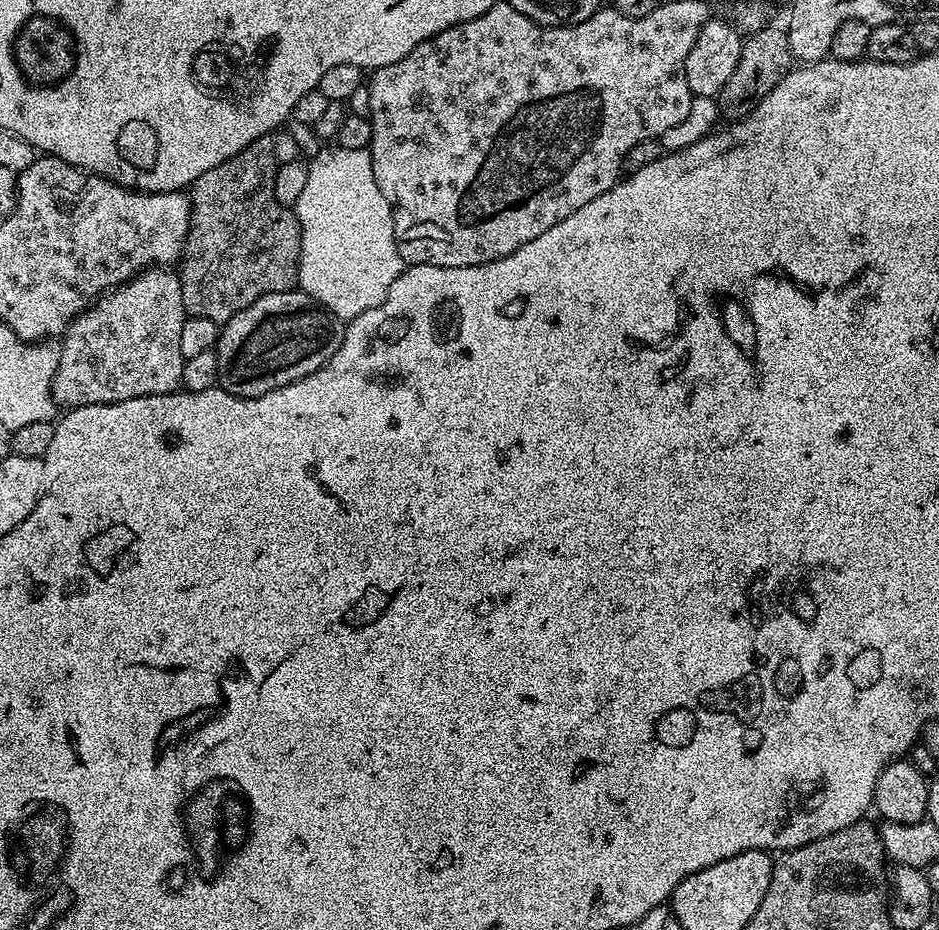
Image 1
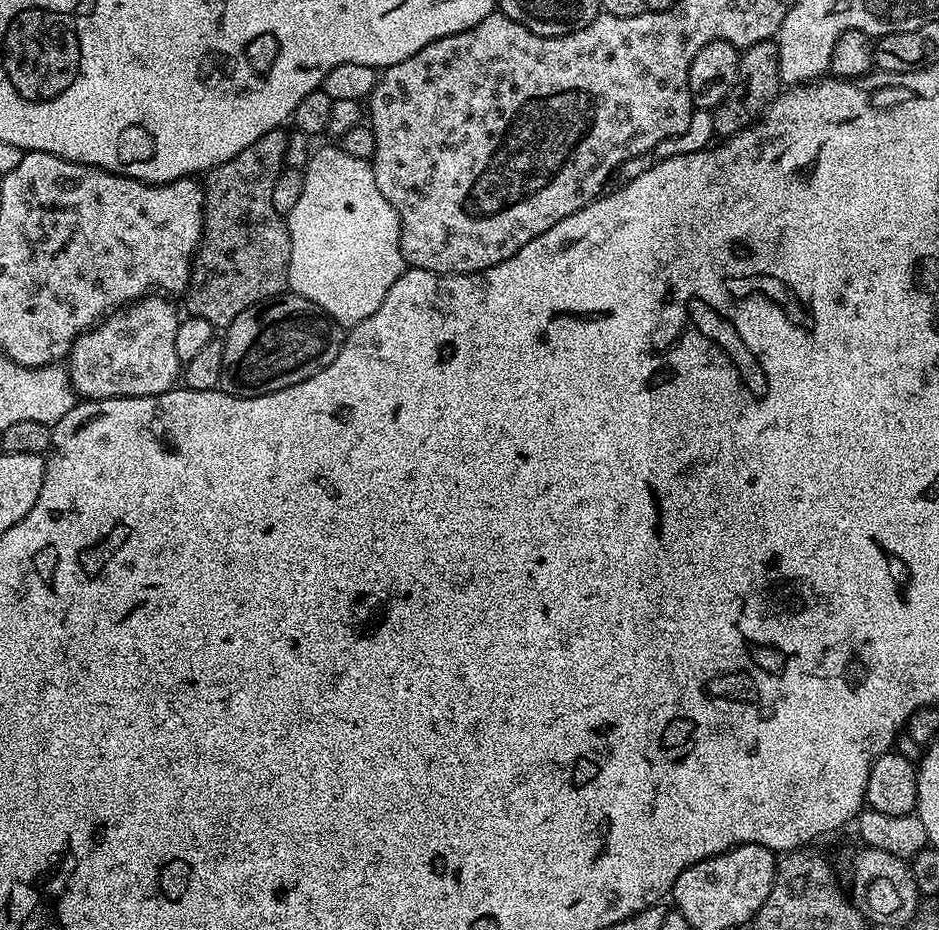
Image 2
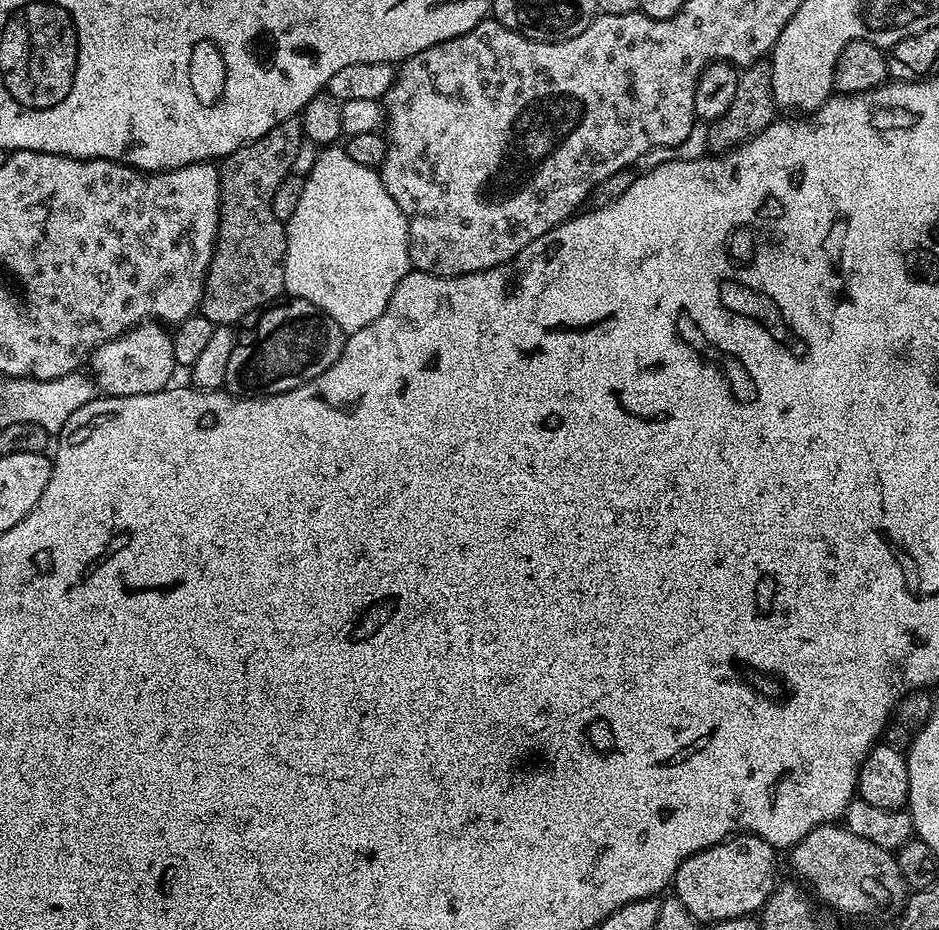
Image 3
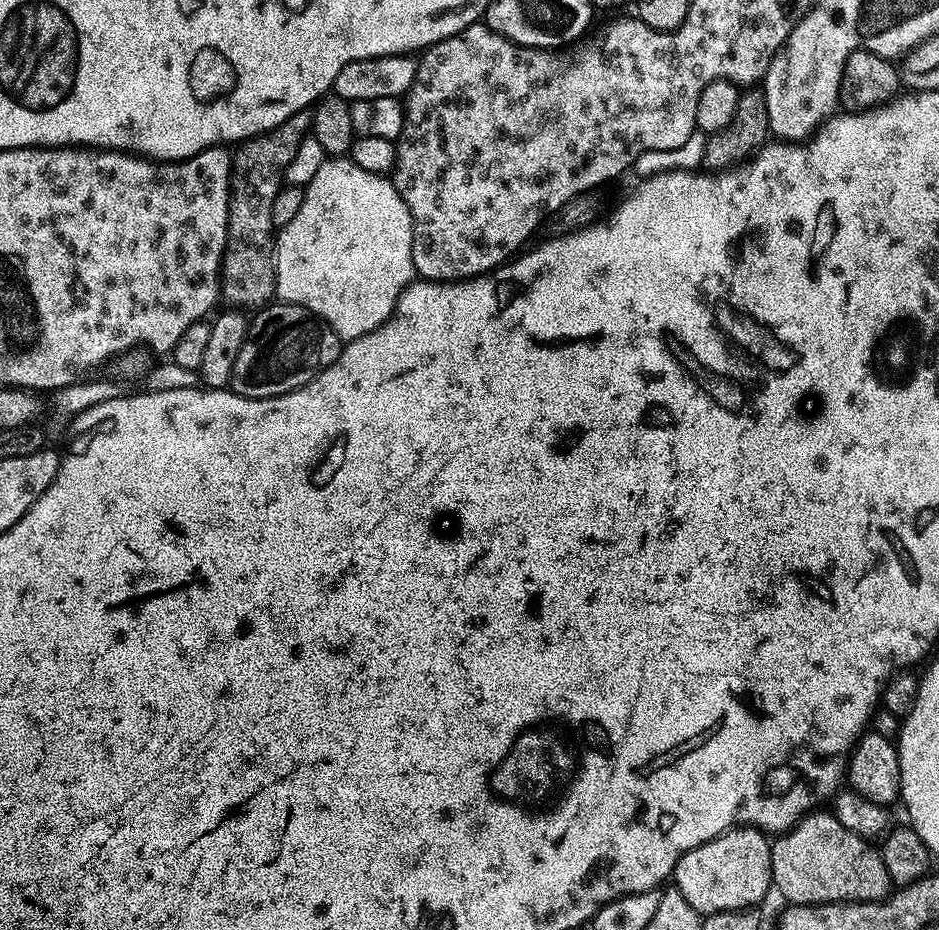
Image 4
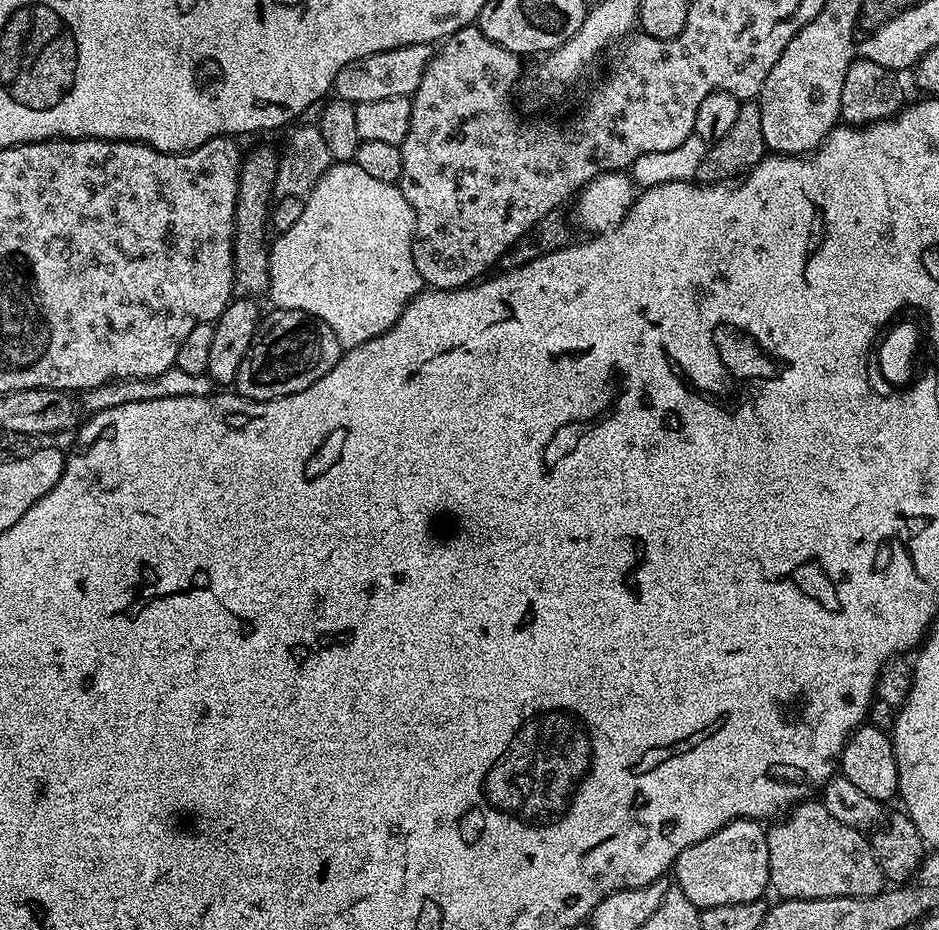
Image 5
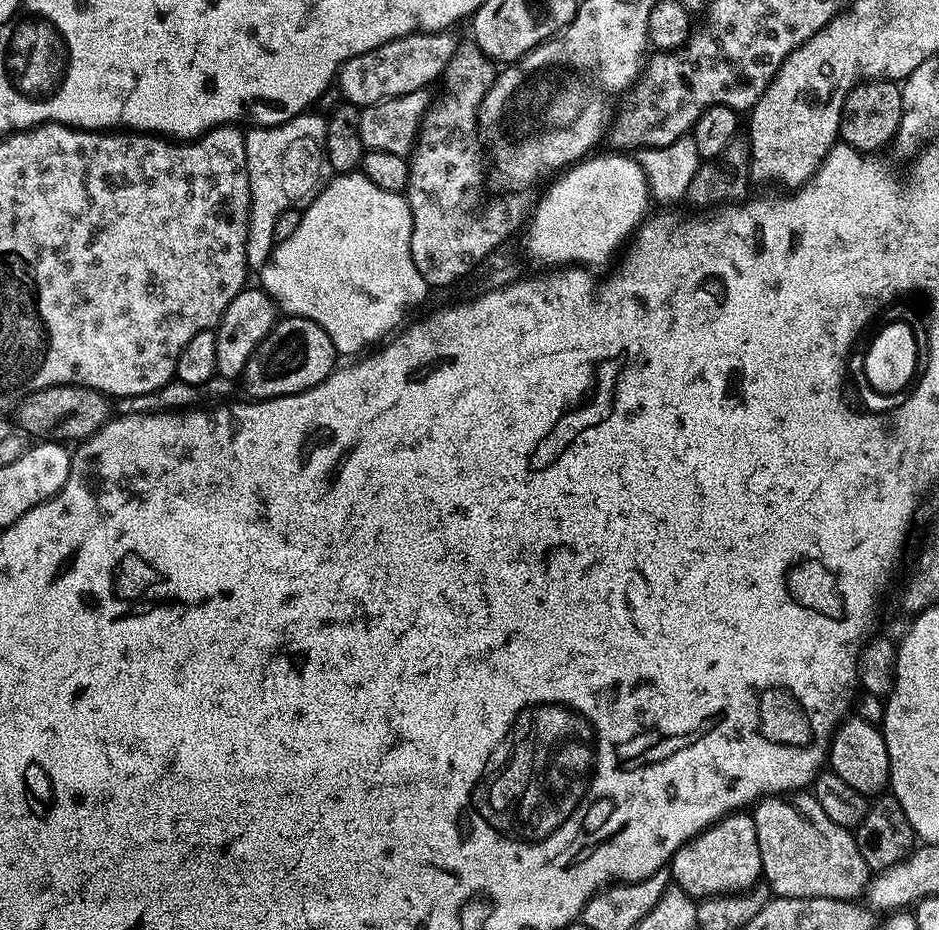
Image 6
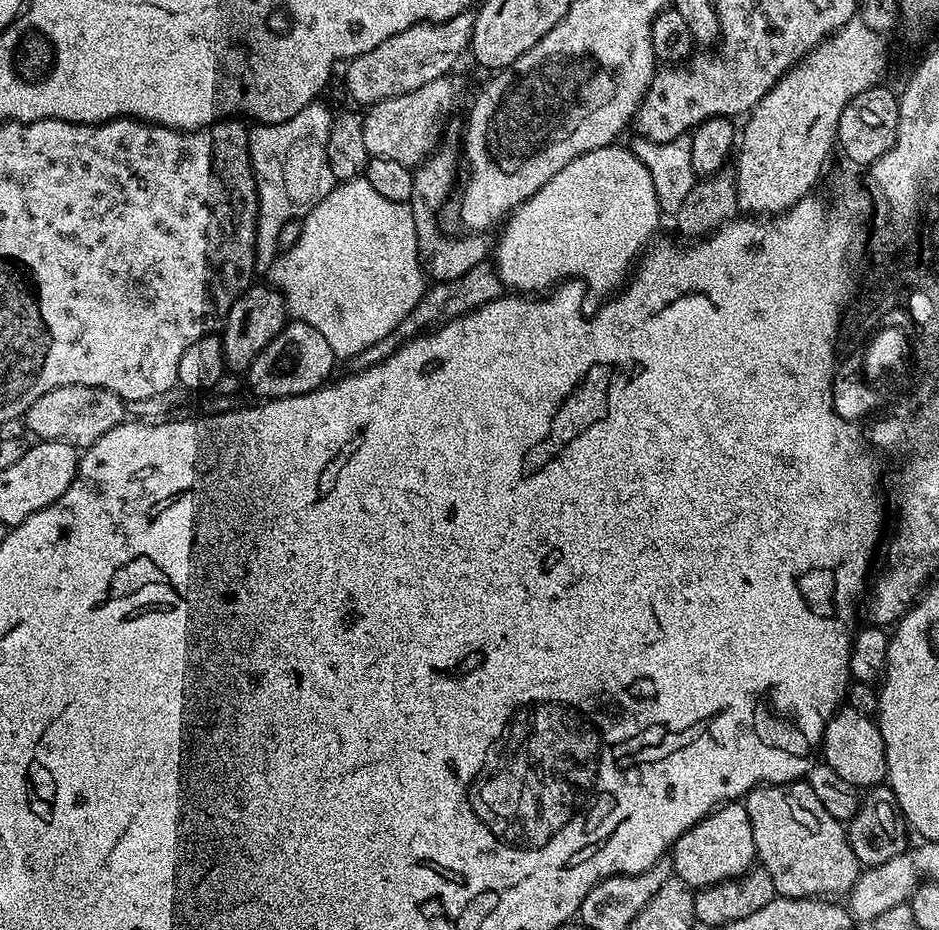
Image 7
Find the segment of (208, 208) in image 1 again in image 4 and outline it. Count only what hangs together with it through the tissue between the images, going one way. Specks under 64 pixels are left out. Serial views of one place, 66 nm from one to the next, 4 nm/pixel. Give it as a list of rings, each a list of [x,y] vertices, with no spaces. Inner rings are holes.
[[[305,110],[286,118],[278,126],[262,136],[243,141],[232,156],[232,178],[228,186],[228,241],[224,258],[220,261],[220,296],[228,299],[233,309],[251,310],[267,305],[276,296],[276,232],[270,218],[270,206],[274,206],[274,194],[285,183],[284,171],[290,166],[290,158],[298,154],[298,146],[309,135],[312,127],[311,111]]]

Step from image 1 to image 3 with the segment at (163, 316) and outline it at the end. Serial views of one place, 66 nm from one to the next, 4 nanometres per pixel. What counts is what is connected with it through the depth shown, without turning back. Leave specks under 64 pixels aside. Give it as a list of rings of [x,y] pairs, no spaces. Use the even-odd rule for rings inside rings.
[[[163,323],[136,324],[128,332],[100,344],[90,357],[90,375],[99,391],[106,396],[133,396],[161,392],[173,383],[172,371],[178,365],[174,358],[172,333]]]

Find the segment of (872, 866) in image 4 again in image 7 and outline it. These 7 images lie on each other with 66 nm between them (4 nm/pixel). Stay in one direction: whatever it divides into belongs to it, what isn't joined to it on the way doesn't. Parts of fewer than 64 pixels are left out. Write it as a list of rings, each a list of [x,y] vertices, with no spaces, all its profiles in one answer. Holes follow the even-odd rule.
[[[803,779],[792,781],[791,784],[770,784],[753,788],[746,797],[746,807],[748,809],[748,817],[750,818],[750,830],[754,830],[754,846],[756,847],[756,855],[758,857],[759,867],[766,870],[766,874],[770,874],[770,879],[774,882],[774,890],[777,896],[795,896],[797,898],[836,898],[841,894],[847,894],[852,891],[856,885],[856,880],[860,876],[862,866],[858,862],[858,858],[854,854],[854,850],[850,850],[850,842],[845,825],[839,820],[830,818],[830,814],[826,814],[826,809],[822,806],[822,802],[818,802],[818,798],[814,798],[814,790]]]

